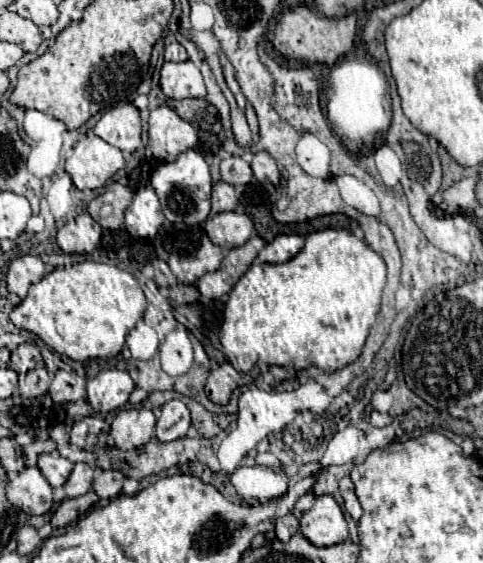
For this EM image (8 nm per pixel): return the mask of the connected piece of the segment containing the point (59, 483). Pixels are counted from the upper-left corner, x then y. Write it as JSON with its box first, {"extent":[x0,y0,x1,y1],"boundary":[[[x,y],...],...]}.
{"extent":[37,451,73,487],"boundary":[[[57,451],[47,453],[47,455],[39,455],[37,467],[51,487],[63,487],[67,477],[73,471],[73,463],[65,457],[61,457]]]}

